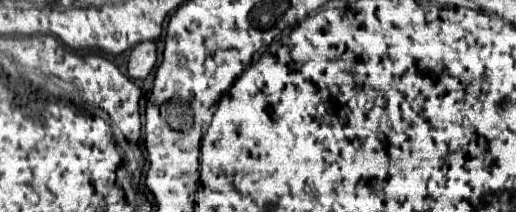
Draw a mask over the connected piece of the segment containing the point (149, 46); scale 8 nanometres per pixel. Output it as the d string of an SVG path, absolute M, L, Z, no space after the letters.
M141 42L131 50L129 56L129 76L135 80L143 80L155 68L157 62L157 48L153 42Z

